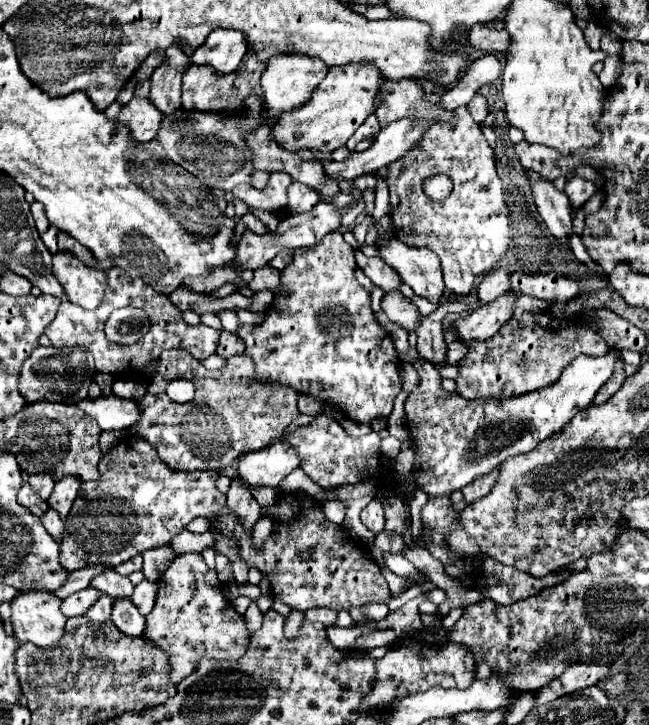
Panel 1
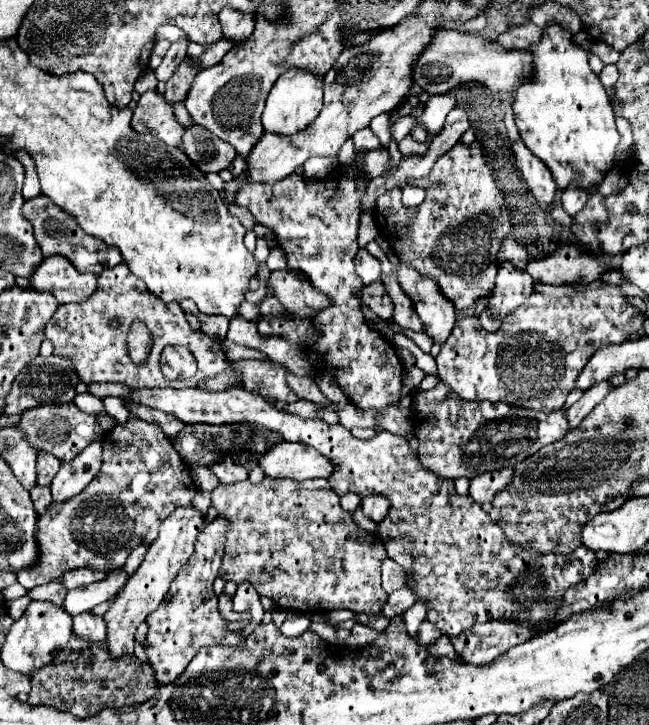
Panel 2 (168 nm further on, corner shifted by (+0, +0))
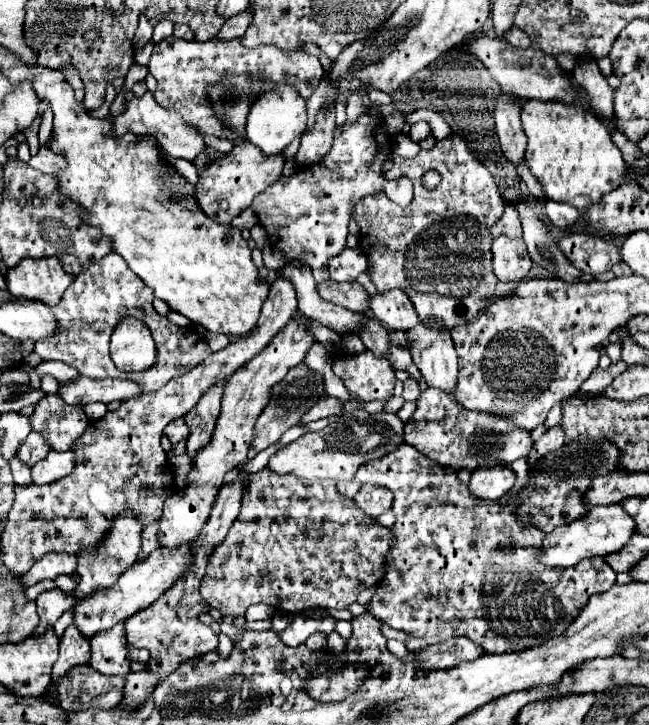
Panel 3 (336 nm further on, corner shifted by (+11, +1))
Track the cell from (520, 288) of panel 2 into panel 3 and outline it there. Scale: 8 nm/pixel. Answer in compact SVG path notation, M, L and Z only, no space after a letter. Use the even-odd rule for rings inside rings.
M503 234L493 240L493 272L499 282L521 282L531 266L523 240L511 240Z

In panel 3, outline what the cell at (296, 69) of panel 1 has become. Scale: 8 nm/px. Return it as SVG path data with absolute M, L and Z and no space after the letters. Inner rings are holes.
M279 84L271 92L265 92L255 106L249 110L247 122L245 122L245 136L251 144L261 148L265 156L277 156L281 154L295 138L303 134L307 126L307 114L305 114L305 100L299 98L297 90L293 90L287 84Z

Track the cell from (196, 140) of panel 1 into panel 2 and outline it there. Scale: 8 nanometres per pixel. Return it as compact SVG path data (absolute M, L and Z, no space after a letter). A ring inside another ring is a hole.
M192 125L184 129L182 147L188 159L202 173L220 173L234 161L234 151L228 143L218 141L208 129Z

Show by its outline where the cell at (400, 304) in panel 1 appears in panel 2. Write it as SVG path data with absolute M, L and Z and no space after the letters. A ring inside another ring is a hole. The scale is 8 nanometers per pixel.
M374 281L372 285L366 285L362 289L362 301L384 321L392 319L392 299L386 295L384 283L382 281Z

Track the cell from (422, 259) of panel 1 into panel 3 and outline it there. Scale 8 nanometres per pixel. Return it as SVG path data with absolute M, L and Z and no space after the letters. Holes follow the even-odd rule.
M423 324L409 330L409 352L429 388L453 394L457 386L457 352L451 336Z

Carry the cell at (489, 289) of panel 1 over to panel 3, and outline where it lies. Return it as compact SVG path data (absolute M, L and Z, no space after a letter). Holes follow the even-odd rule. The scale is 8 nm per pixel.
M505 206L501 218L491 226L493 236L509 236L509 238L521 238L521 222L519 222L519 214L515 206Z

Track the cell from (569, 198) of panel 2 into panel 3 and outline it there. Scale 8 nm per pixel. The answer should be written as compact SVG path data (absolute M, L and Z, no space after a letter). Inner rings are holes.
M547 202L547 216L553 226L567 228L575 224L575 220L579 218L579 210L561 202Z

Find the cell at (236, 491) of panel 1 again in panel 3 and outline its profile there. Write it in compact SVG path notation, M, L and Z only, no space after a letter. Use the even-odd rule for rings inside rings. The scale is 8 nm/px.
M225 380L213 384L213 388L209 388L209 392L205 392L205 396L201 396L201 400L195 404L193 412L187 412L183 416L183 420L191 430L191 436L187 440L189 456L195 456L199 448L209 444L209 438L215 430L215 420L219 416L223 388L225 388Z

